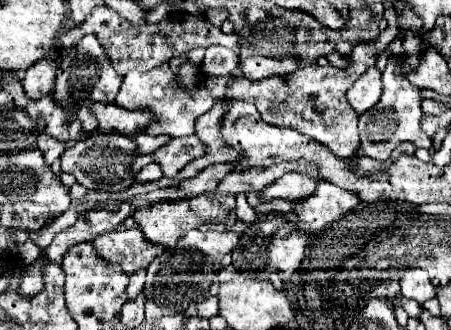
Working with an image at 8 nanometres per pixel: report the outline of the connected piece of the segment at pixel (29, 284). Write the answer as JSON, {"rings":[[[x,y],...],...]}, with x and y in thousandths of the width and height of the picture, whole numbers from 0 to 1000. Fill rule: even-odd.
{"rings":[[[75,806],[62,812],[62,824],[58,824],[40,879],[49,885],[49,897],[75,897],[93,879],[93,830],[84,824],[84,812],[75,812]]]}

